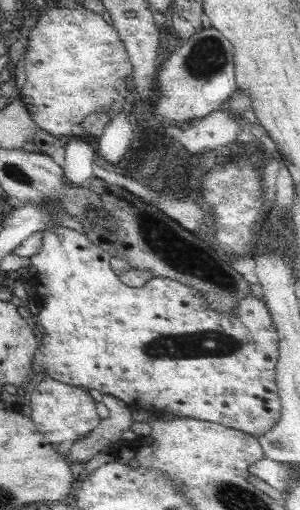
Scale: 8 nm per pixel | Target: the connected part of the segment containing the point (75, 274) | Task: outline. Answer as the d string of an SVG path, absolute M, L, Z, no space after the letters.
M49 227L49 228L48 228L48 229L45 229L45 230L42 230L42 233L41 233L41 236L40 236L40 247L39 247L39 248L38 248L38 249L37 249L37 252L34 252L34 253L33 253L33 254L32 254L32 255L31 255L31 256L30 256L30 257L29 257L29 264L30 264L30 266L31 266L31 268L33 268L33 270L35 270L35 274L34 274L34 275L33 275L33 276L30 276L30 281L31 281L31 283L32 283L32 284L33 284L33 285L34 285L34 286L35 286L35 290L34 290L34 296L33 296L33 297L31 297L31 300L32 300L32 301L33 301L33 302L34 302L34 304L35 304L35 307L37 307L37 310L38 310L38 313L37 313L37 320L38 320L38 322L37 322L37 328L39 328L39 332L41 332L41 336L43 336L43 337L42 337L42 338L39 338L39 340L37 340L37 346L36 346L36 347L35 347L35 350L34 350L34 351L33 351L33 354L32 354L32 355L31 355L31 358L30 358L30 363L29 363L29 366L28 366L28 367L27 367L27 368L26 368L26 374L25 374L25 377L26 377L26 380L27 380L27 382L21 382L21 384L20 384L20 385L19 385L19 386L17 386L17 392L19 392L19 394L23 394L23 392L24 392L24 390L25 390L25 387L26 387L26 385L27 385L27 383L28 383L28 381L30 381L30 380L31 380L31 378L33 378L33 376L43 376L43 378L44 378L44 379L45 379L45 378L46 378L46 379L47 379L47 380L54 380L54 381L55 381L55 382L60 382L60 383L61 383L61 384L65 384L65 385L67 385L67 386L73 386L73 387L75 387L75 388L81 388L81 389L83 389L83 390L84 390L84 391L89 391L89 390L91 390L91 389L92 389L92 388L93 388L93 390L99 390L99 392L101 392L101 394L103 394L103 395L109 395L109 396L112 396L112 397L113 397L113 398L116 398L116 399L117 399L117 400L118 400L118 401L121 401L121 402L122 402L122 403L123 403L123 404L127 404L127 408L128 408L128 409L129 409L129 410L131 410L131 412L132 412L132 413L135 413L135 414L137 414L137 415L139 415L139 416L141 416L141 417L142 417L142 416L147 416L147 415L153 415L153 416L155 416L155 417L164 417L164 416L165 416L165 415L167 415L167 418L168 418L168 416L169 416L169 418L172 418L172 419L175 419L175 418L176 418L176 419L177 419L177 420L185 420L185 419L189 419L189 420L193 420L193 421L197 421L197 422L208 422L208 423L209 423L209 424L214 424L214 425L219 425L219 426L222 426L222 427L223 427L223 428L226 428L226 429L229 429L229 430L235 430L235 431L237 431L237 432L241 432L241 433L243 433L243 434L248 434L248 435L249 435L249 436L252 436L252 437L253 437L253 438L256 438L256 439L258 439L258 438L259 438L259 437L260 437L260 436L263 436L263 435L264 435L264 434L265 434L265 433L266 433L266 432L267 432L267 431L268 431L268 430L271 430L271 428L273 428L273 426L275 426L275 425L276 425L276 424L277 424L277 421L278 421L278 418L279 418L279 417L280 417L280 402L279 402L279 399L278 399L278 392L277 392L277 387L276 387L276 384L275 384L275 375L276 375L276 364L277 364L277 362L278 362L278 358L279 358L279 345L280 345L280 332L279 332L279 331L277 331L277 326L276 326L276 322L275 322L275 321L273 321L273 315L272 315L272 310L271 310L271 309L269 309L269 307L268 307L268 306L267 306L267 305L266 305L266 304L265 304L265 302L264 302L264 301L263 301L263 300L261 300L261 299L259 299L259 298L255 298L255 297L253 297L253 296L249 296L249 295L245 295L245 296L242 296L242 297L237 297L237 298L236 298L236 299L235 299L235 300L234 300L234 301L235 301L235 302L234 302L234 303L233 303L233 306L232 306L232 307L230 307L230 308L229 308L229 310L227 310L227 309L225 309L225 310L223 310L223 309L219 309L219 308L217 308L217 307L214 307L214 306L213 306L213 303L210 303L210 301L209 301L209 298L208 298L208 294L207 294L207 293L203 293L203 291L200 291L200 290L197 290L197 289L195 289L195 287L193 287L193 286L187 286L187 285L186 285L186 284L181 284L181 282L179 282L179 281L178 281L178 280L173 280L173 279L170 279L170 278L167 278L167 277L155 277L155 276L154 276L154 277L153 277L153 278L151 278L151 279L150 279L150 280L149 280L149 281L147 281L147 282L146 282L146 283L145 283L145 284L144 284L144 285L143 285L143 286L141 286L141 287L131 287L131 290L129 290L129 287L128 287L128 286L127 286L127 285L124 285L124 284L121 284L121 281L120 281L120 280L119 280L119 277L118 277L118 276L117 276L117 275L115 275L115 273L113 273L113 271L112 271L112 270L111 270L111 267L110 267L110 265L109 265L109 259L110 259L110 258L111 258L111 257L110 257L110 256L109 256L109 253L107 253L107 252L106 252L106 251L103 251L103 249L101 249L101 248L100 248L100 247L97 247L97 246L96 246L96 245L95 245L95 244L94 244L94 243L91 243L91 241L89 241L89 239L88 239L88 238L87 238L87 237L86 237L86 235L85 235L85 233L84 233L84 232L81 232L81 233L80 233L80 232L77 232L77 231L76 231L76 230L73 230L73 229L70 229L70 228L65 228L65 227Z

